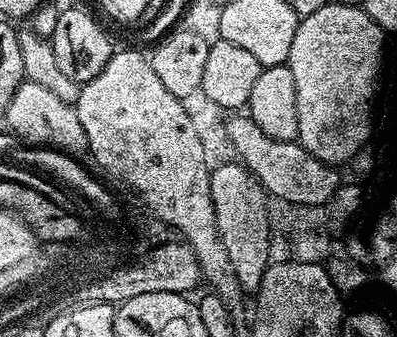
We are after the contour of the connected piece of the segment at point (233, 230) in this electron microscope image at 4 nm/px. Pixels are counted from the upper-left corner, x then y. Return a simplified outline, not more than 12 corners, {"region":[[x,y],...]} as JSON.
{"region":[[240,160],[212,167],[219,240],[242,291],[271,265],[270,195]]}

